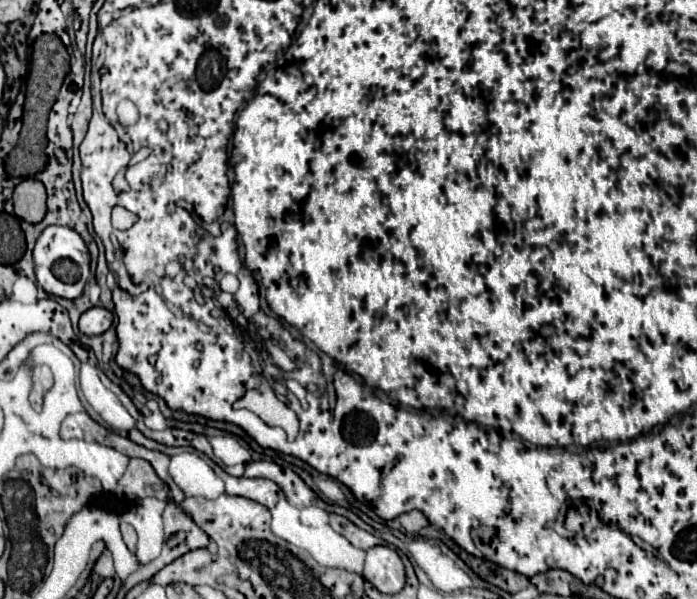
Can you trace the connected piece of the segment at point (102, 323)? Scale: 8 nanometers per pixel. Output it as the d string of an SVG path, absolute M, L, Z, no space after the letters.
M90 307L88 311L82 313L78 327L80 327L80 331L84 335L100 335L100 333L104 333L112 325L112 319L114 317L112 317L112 313L108 309L104 309L104 307Z

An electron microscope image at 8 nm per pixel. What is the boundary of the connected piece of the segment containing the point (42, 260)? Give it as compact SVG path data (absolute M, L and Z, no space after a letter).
M48 225L42 235L36 241L34 247L34 273L38 285L54 295L54 297L66 297L66 299L76 299L80 297L88 275L90 275L90 253L82 237L72 229L64 225Z

